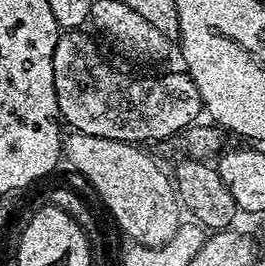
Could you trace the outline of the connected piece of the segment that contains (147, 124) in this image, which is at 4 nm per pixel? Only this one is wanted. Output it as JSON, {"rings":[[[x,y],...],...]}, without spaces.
{"rings":[[[84,30],[65,31],[54,52],[54,90],[61,117],[69,129],[111,140],[128,134],[124,132],[179,134],[199,117],[196,115],[201,115],[198,86],[187,71],[132,77],[107,64],[86,33]]]}

